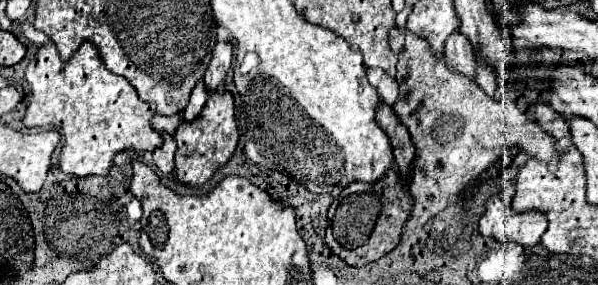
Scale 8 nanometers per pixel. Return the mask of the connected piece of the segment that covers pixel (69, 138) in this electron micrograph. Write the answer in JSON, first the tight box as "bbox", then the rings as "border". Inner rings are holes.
{"bbox":[23,41,163,175],"border":[[[49,41],[37,51],[35,59],[27,67],[25,77],[31,85],[33,101],[27,107],[23,125],[57,127],[63,137],[59,167],[69,175],[109,175],[113,157],[117,153],[129,149],[151,153],[163,145],[161,133],[153,131],[151,127],[155,107],[151,103],[141,101],[129,81],[107,71],[99,57],[99,51],[89,41],[83,43],[81,49],[67,63],[61,61],[55,45]]]}

